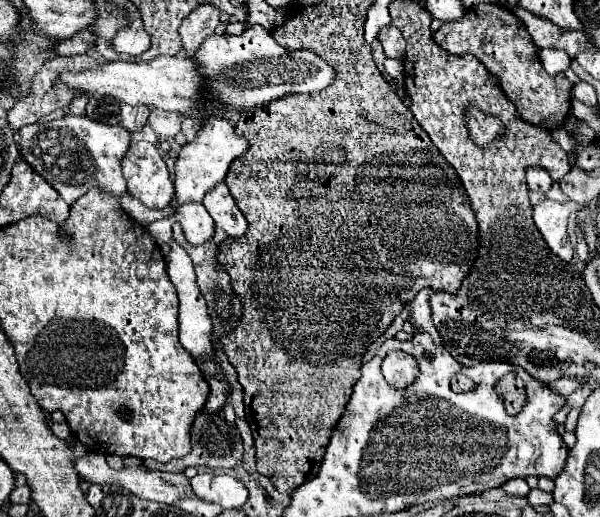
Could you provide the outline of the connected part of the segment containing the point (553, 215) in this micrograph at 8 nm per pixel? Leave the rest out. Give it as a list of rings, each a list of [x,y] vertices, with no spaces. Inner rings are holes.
[[[542,200],[538,206],[534,206],[534,222],[536,222],[542,238],[546,240],[548,248],[564,262],[570,262],[572,254],[574,254],[574,248],[566,234],[568,216],[574,210],[576,210],[574,202],[558,204],[552,200]]]

